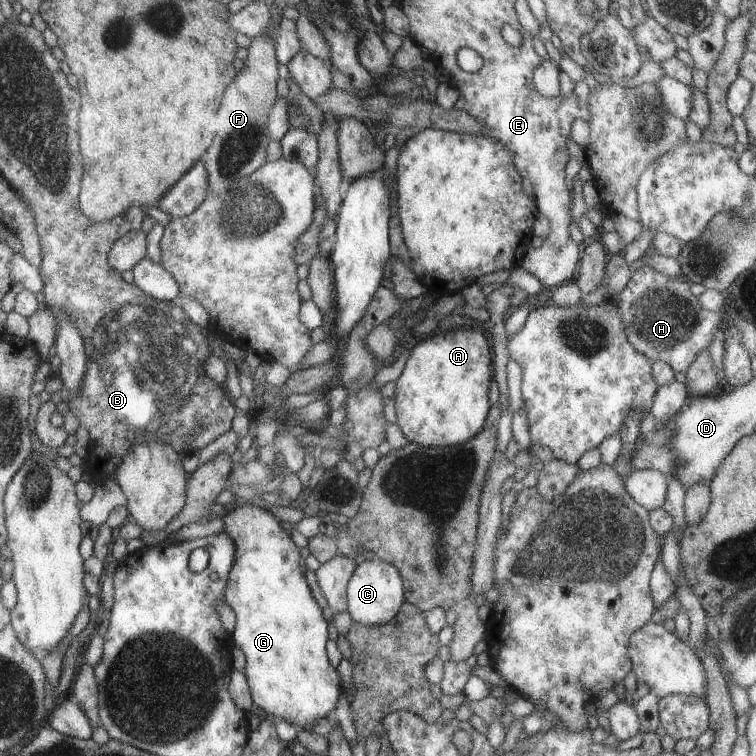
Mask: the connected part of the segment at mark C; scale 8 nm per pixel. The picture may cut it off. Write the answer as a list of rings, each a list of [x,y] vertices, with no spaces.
[[[379,558],[360,559],[346,586],[347,611],[357,624],[376,626],[395,618],[404,600],[401,575],[389,564]]]

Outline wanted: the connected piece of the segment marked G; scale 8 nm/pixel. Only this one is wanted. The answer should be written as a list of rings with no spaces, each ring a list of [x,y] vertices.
[[[238,499],[232,512],[221,517],[225,532],[235,544],[235,560],[231,564],[227,584],[223,588],[223,600],[235,616],[232,644],[243,652],[243,676],[249,686],[253,708],[273,714],[290,722],[298,729],[309,729],[315,720],[332,716],[339,694],[343,692],[337,670],[329,663],[325,642],[333,636],[332,627],[325,623],[321,610],[305,581],[307,567],[290,534],[281,528],[281,522],[266,509]]]

